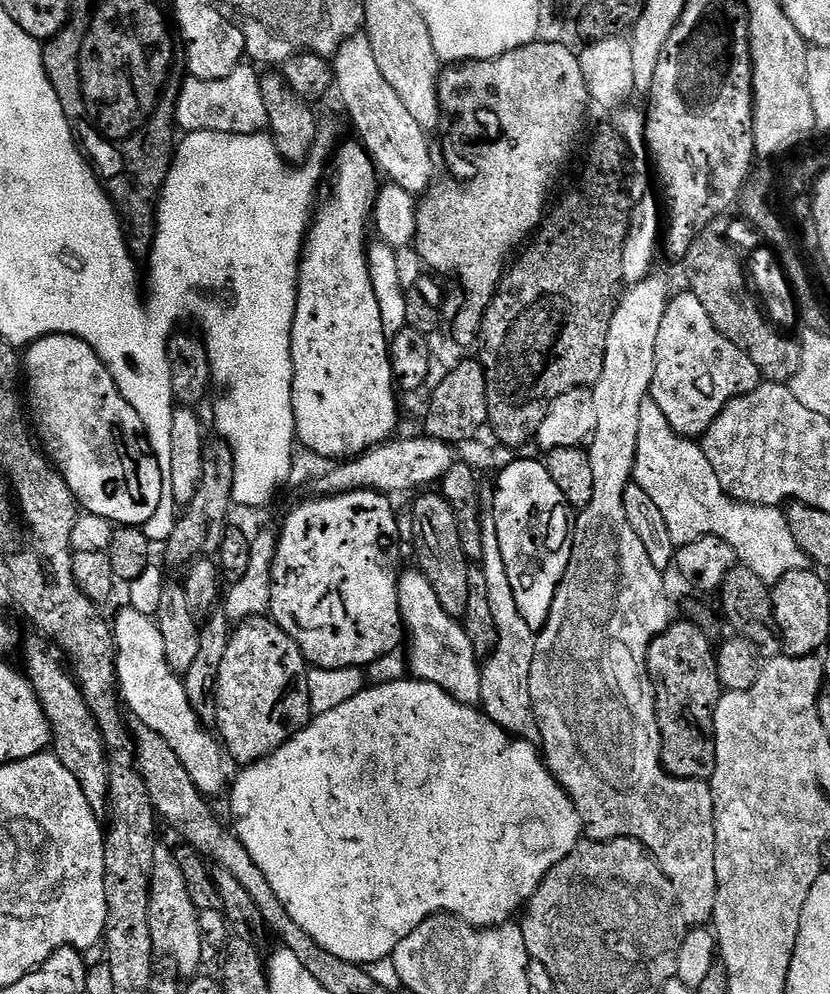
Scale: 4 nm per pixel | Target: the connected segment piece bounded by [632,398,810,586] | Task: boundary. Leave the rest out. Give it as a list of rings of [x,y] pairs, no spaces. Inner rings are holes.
[[[650,398],[642,402],[642,414],[638,414],[638,450],[632,478],[658,506],[673,545],[689,544],[703,536],[722,538],[734,550],[737,561],[754,570],[769,586],[795,568],[809,567],[807,554],[790,534],[787,515],[780,508],[731,500],[703,447],[695,439],[678,435],[666,422],[666,414],[658,410],[658,402]]]

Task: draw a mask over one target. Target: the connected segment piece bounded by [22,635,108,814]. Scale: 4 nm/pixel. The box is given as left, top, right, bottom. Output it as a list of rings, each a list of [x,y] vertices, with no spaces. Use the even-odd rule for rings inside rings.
[[[39,635],[36,636],[30,637],[29,640],[27,637],[23,641],[23,671],[52,727],[51,751],[60,759],[62,766],[66,766],[66,770],[70,770],[70,774],[78,778],[78,786],[82,786],[82,794],[86,794],[86,802],[90,802],[92,809],[98,814],[107,813],[108,750],[104,747],[98,722],[86,698],[80,693],[80,686],[73,673],[65,665],[64,669],[60,665],[61,657]]]

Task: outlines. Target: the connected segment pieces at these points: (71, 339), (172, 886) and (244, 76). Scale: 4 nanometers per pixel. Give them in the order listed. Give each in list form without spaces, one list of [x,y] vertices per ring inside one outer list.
[[[43,336],[27,345],[22,356],[22,372],[26,377],[26,400],[30,405],[35,435],[42,441],[47,459],[76,497],[77,505],[85,513],[106,518],[116,526],[143,526],[147,523],[162,501],[166,472],[154,458],[138,410],[126,402],[124,393],[118,390],[98,354],[94,354],[92,347],[77,336]]]
[[[157,843],[154,850],[154,866],[150,874],[150,894],[148,895],[148,921],[152,935],[152,950],[157,957],[172,956],[172,964],[184,975],[192,978],[200,968],[200,959],[206,952],[206,945],[200,936],[199,916],[188,893],[188,883],[184,877],[185,865],[176,861],[176,856],[164,845]]]
[[[242,62],[226,78],[185,79],[176,103],[176,123],[185,133],[216,132],[226,136],[254,136],[268,128],[266,102],[262,98],[261,73],[251,63]]]

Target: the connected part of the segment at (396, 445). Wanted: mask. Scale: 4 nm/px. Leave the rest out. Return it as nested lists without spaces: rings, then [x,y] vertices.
[[[429,436],[422,438],[399,438],[387,441],[376,448],[364,453],[363,456],[353,457],[335,465],[330,472],[320,477],[314,484],[319,497],[340,495],[356,491],[381,492],[394,496],[396,492],[414,490],[424,484],[439,483],[450,469],[458,462],[455,447],[442,443]]]

